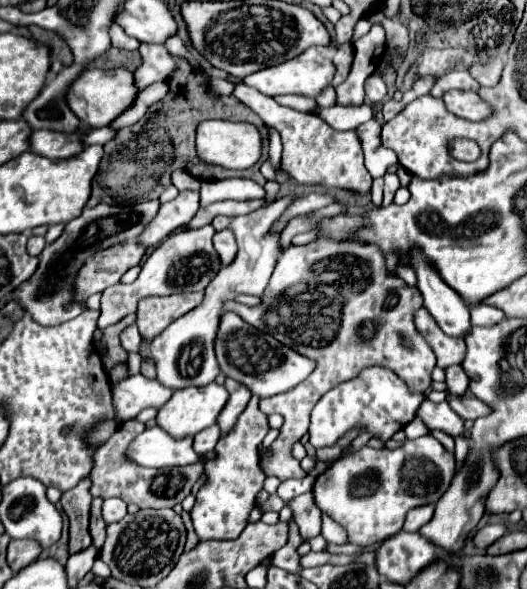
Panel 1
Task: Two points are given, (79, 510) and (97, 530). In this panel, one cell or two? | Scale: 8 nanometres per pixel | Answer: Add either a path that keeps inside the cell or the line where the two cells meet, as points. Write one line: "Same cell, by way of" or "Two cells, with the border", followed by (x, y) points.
Two cells, with the border (93, 546), (93, 540), (89, 531), (89, 525), (91, 505), (92, 500), (94, 498)

